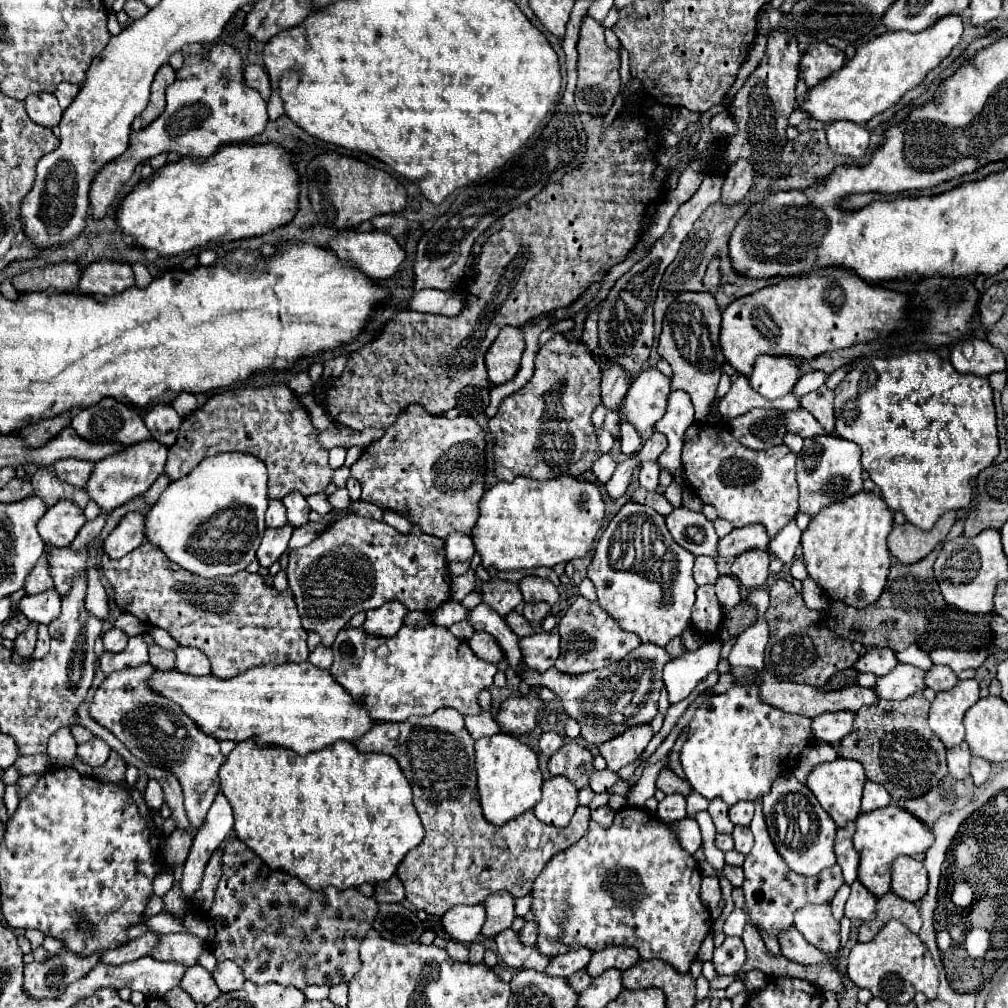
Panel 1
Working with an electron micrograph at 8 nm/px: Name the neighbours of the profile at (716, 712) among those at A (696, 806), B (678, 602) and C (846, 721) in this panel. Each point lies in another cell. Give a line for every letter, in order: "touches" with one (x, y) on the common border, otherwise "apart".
A: touches (701, 795)
B: apart
C: touches (811, 728)

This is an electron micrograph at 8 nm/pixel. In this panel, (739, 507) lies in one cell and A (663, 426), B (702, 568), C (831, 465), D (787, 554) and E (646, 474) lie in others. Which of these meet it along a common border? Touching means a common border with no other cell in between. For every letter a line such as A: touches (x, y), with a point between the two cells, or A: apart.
A: touches (680, 455)
B: apart
C: touches (796, 483)
D: touches (783, 526)
E: apart

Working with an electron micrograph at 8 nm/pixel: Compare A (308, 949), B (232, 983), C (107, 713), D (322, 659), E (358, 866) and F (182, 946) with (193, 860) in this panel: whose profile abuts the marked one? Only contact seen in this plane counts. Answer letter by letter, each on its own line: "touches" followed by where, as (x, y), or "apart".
A: touches (225, 840)
B: apart
C: touches (207, 811)
D: apart
E: touches (231, 809)
F: apart

